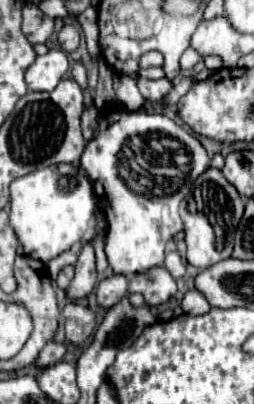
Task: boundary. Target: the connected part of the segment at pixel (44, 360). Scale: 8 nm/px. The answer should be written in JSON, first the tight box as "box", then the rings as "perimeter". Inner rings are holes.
{"box":[36,342,66,368],"perimeter":[[[48,342],[48,344],[42,348],[42,352],[40,352],[38,360],[36,360],[36,366],[38,366],[38,368],[48,368],[48,366],[56,364],[64,354],[66,354],[66,346],[64,346],[64,344]]]}

